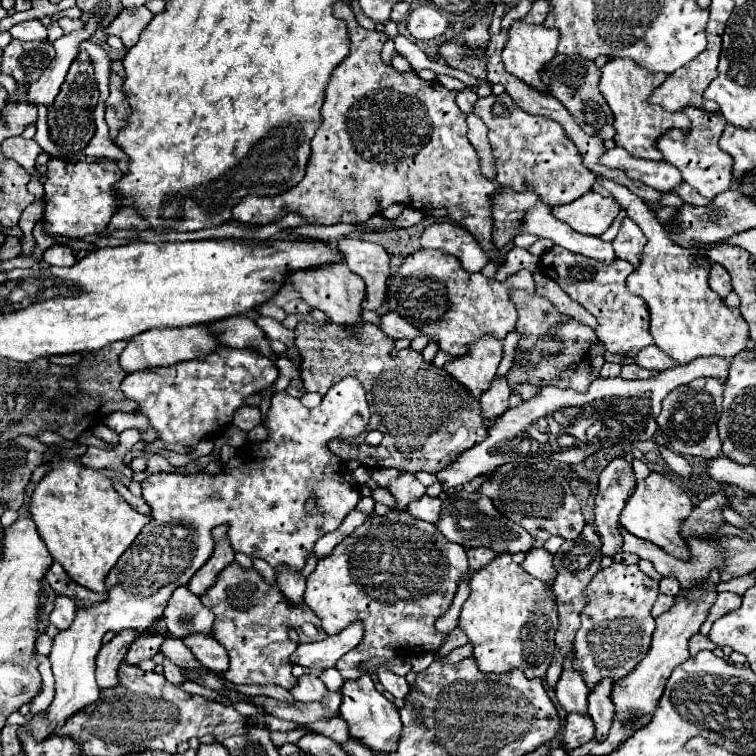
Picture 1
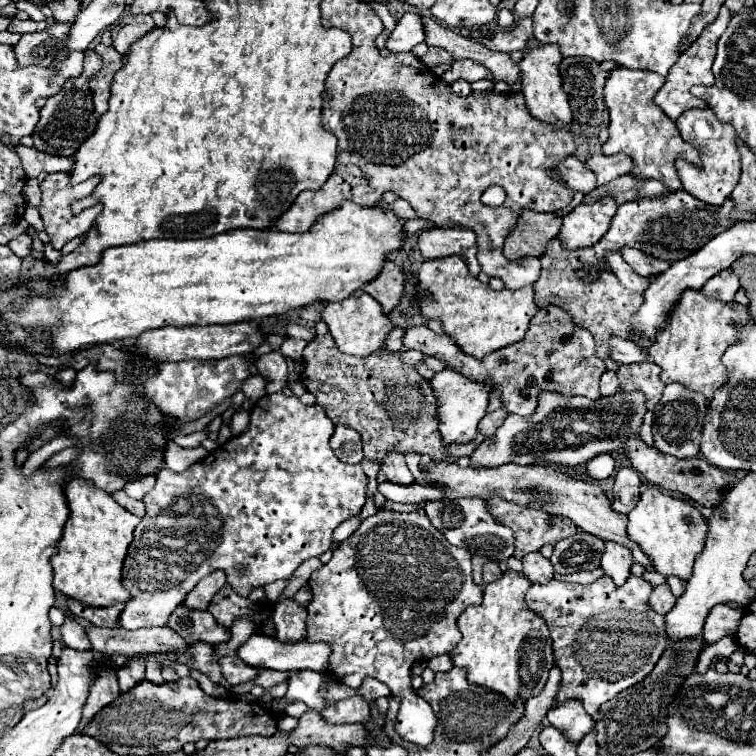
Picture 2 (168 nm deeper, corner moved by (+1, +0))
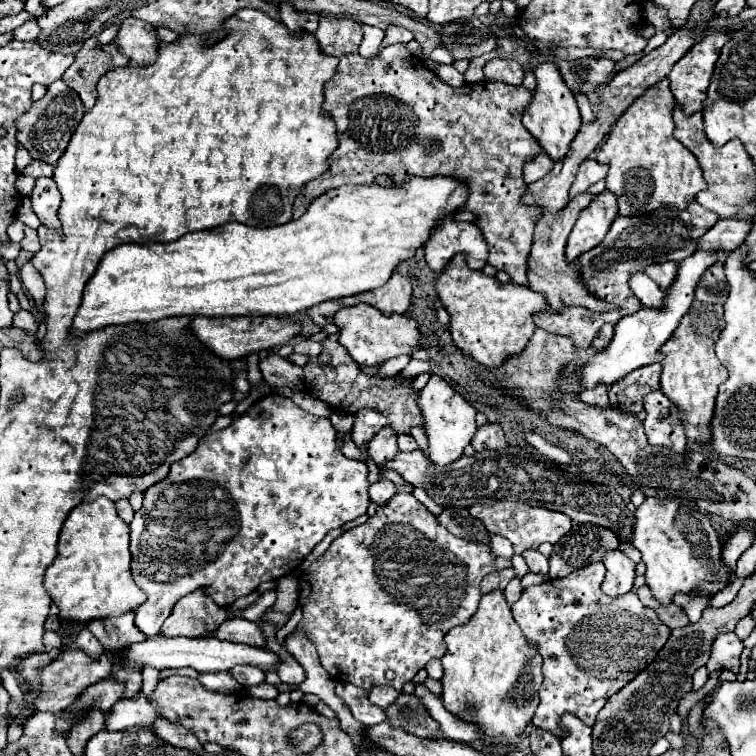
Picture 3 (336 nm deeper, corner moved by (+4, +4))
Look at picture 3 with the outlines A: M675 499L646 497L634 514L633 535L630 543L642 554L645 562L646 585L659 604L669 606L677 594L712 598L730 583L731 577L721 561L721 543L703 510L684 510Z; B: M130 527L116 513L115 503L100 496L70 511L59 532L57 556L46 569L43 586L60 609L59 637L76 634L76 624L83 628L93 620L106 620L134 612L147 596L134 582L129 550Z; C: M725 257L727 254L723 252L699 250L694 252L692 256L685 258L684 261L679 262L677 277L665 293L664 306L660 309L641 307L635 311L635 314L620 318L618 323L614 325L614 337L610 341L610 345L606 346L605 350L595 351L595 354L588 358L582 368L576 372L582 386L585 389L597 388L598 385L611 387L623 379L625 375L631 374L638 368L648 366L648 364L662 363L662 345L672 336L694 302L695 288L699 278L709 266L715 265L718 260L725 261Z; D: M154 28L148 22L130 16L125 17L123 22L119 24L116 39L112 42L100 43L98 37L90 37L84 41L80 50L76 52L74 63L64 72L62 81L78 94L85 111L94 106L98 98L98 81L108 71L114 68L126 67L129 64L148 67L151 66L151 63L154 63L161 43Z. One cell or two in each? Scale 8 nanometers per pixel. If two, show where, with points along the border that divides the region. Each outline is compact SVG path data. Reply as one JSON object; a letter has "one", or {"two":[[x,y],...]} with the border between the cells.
{"A":"one","B":"one","C":"one","D":{"two":[[113,40],[119,51],[130,63]]}}

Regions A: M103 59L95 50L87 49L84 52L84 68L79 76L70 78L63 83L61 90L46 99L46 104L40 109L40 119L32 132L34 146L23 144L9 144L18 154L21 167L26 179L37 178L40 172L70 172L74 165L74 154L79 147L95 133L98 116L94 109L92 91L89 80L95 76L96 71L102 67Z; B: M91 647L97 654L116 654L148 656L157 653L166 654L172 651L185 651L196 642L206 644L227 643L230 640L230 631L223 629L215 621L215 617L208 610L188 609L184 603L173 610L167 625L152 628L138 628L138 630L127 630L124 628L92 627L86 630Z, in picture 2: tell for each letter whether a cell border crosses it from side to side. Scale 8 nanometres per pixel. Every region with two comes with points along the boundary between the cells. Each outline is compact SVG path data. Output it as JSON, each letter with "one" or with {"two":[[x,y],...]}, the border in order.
{"A":{"two":[[33,147],[47,153],[73,157]]},"B":{"two":[[166,626],[168,625],[178,633],[189,645]]}}

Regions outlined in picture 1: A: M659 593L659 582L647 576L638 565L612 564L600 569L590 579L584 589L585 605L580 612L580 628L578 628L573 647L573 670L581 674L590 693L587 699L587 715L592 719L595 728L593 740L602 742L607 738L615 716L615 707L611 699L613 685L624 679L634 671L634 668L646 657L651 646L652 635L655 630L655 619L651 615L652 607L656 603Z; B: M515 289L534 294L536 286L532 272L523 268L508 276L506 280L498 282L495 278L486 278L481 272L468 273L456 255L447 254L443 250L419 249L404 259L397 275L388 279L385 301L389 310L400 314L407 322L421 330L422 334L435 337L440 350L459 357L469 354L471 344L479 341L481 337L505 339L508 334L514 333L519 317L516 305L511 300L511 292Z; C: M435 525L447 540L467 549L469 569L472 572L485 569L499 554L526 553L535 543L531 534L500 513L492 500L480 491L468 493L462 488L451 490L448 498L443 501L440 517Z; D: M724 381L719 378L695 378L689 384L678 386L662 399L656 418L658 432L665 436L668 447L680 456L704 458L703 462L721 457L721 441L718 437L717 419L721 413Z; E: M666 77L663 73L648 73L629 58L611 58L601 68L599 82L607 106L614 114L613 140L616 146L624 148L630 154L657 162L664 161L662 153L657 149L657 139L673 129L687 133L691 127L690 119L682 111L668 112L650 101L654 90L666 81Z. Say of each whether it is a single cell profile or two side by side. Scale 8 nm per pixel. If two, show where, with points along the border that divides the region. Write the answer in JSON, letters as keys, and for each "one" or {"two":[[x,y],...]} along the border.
{"A":{"two":[[613,684],[608,679],[602,680],[590,691]]},"B":"one","C":{"two":[[467,549],[482,546],[492,549],[497,554]]},"D":"one","E":"one"}

